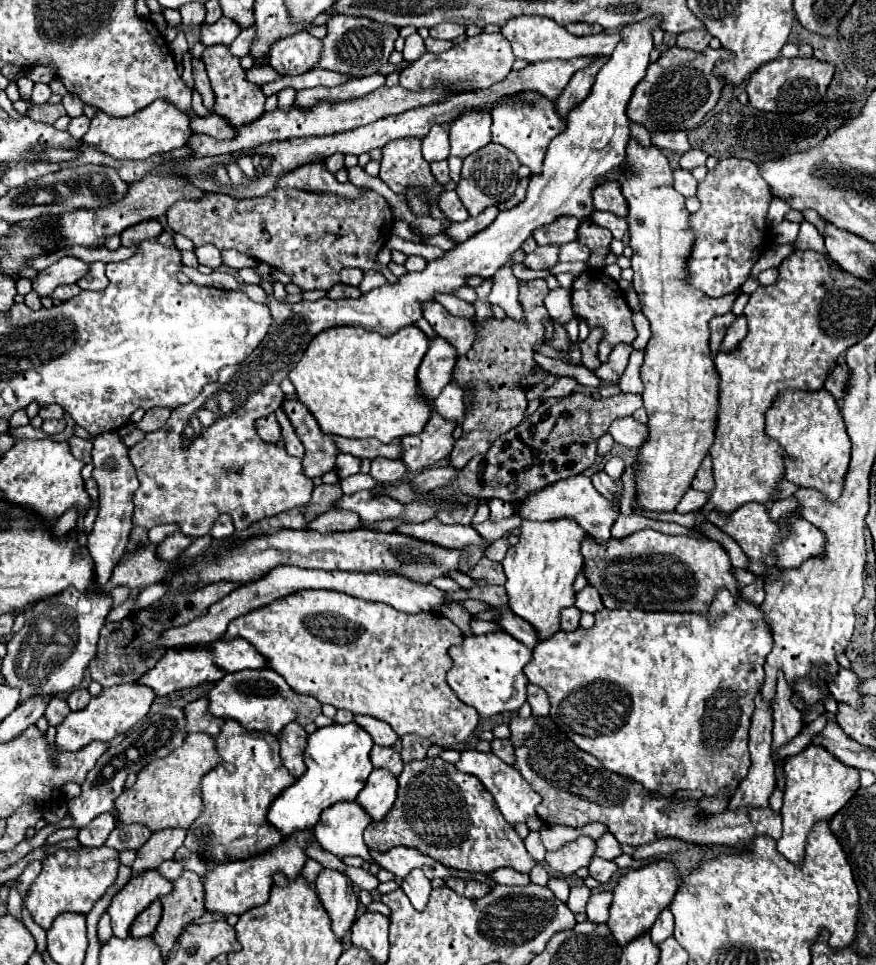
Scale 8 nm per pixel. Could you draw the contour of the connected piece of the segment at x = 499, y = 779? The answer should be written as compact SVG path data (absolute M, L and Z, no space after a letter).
M466 750L466 752L462 752L462 758L456 762L456 768L460 772L468 772L468 774L474 774L476 778L480 778L480 782L486 786L486 790L492 792L502 816L510 822L510 826L528 822L528 818L538 818L536 806L542 802L542 798L532 790L532 786L528 786L528 782L522 778L522 774L514 766L504 764L492 752L484 754L478 750Z

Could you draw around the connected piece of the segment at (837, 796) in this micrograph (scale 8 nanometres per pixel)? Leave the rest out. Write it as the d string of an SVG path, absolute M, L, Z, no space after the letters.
M810 744L796 756L788 756L786 764L786 790L784 790L784 806L782 806L782 822L784 832L782 838L776 842L778 852L788 858L796 868L804 864L804 844L810 828L818 820L832 820L834 814L856 794L860 788L858 770L842 764L822 746Z

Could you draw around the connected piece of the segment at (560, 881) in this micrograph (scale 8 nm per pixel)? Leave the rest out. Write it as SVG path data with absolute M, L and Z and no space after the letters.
M552 878L552 880L548 882L548 888L554 892L554 896L556 896L558 900L562 900L562 902L568 900L570 886L568 886L568 882L566 882L564 878Z

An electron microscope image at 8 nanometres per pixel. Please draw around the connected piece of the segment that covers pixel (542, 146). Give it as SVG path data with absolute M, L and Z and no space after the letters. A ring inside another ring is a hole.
M524 92L518 96L520 100L496 106L492 114L492 142L506 146L512 150L522 166L528 166L532 174L538 174L542 168L542 160L548 148L548 142L564 130L564 120L554 112L554 102L540 96L540 94L530 94ZM522 100L530 100L530 104L524 104Z

